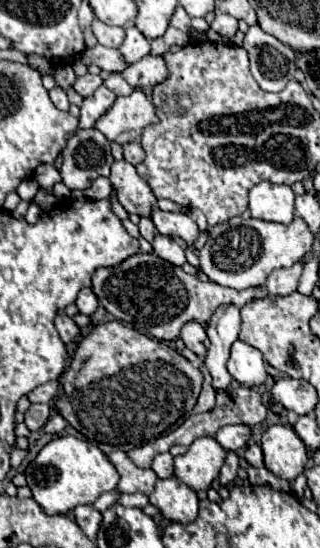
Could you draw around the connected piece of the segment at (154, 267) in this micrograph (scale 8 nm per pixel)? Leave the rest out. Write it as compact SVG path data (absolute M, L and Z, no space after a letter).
M134 254L130 260L124 260L122 264L114 268L98 268L94 272L92 280L92 290L98 296L98 302L118 320L132 324L138 332L150 334L156 340L170 342L178 338L182 324L190 320L198 320L206 324L212 316L212 312L220 304L236 304L242 308L248 300L254 296L264 296L264 294L278 294L278 296L288 296L298 288L300 276L302 276L304 264L296 262L288 268L278 268L274 270L266 284L262 288L248 288L248 290L234 290L226 288L214 282L200 282L192 274L186 274L180 266L166 264L166 260L158 260L154 254Z

